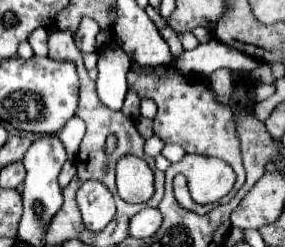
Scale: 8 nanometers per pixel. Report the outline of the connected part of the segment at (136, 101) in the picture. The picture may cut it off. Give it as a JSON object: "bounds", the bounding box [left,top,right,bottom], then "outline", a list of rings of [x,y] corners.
{"bounds":[122,90,140,120],"outline":[[[128,90],[122,106],[124,116],[138,120],[140,118],[140,101],[140,96],[134,90]]]}

